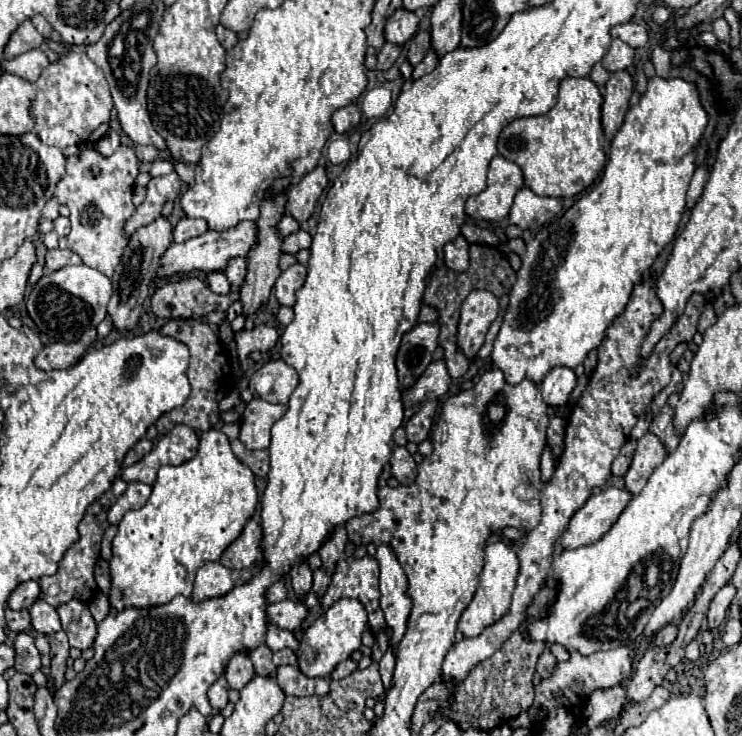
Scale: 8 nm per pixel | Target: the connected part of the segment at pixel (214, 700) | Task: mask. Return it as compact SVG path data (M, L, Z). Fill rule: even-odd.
M220 677L220 679L210 687L208 699L210 699L212 709L222 711L222 709L226 707L226 703L228 703L228 683L226 683L224 677Z

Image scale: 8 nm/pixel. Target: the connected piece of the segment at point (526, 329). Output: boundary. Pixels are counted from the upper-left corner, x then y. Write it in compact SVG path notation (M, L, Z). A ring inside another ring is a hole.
M654 77L654 79L648 81L648 89L640 97L640 103L636 107L628 109L622 127L618 129L616 137L612 139L608 165L604 167L602 181L598 185L594 185L594 189L590 193L580 197L560 219L556 219L550 225L542 227L536 233L536 237L526 245L526 253L522 255L522 267L516 273L516 283L510 289L510 295L508 295L510 303L508 303L508 309L506 309L506 313L502 317L502 325L500 325L500 331L498 331L496 339L494 339L494 349L492 349L492 355L490 355L492 363L504 373L504 377L506 377L506 381L510 385L518 385L524 379L530 379L532 383L540 385L542 379L546 377L546 373L550 373L554 367L576 369L578 365L584 363L586 355L592 349L598 349L602 345L602 341L606 337L606 329L612 325L612 321L616 317L620 317L624 313L624 307L626 307L626 303L630 299L630 293L632 293L634 285L642 279L642 273L652 267L652 263L658 257L658 253L674 239L674 233L676 233L678 223L680 223L682 213L684 213L688 183L690 183L692 173L694 173L694 159L696 159L696 149L694 147L698 147L700 137L702 137L702 133L706 129L706 123L708 123L708 115L706 115L704 107L700 105L698 91L696 91L696 87L692 83L686 83L684 79L662 79L662 77Z

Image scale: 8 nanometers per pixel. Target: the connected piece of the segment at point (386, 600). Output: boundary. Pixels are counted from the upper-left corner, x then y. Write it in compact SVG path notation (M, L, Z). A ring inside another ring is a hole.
M378 545L376 559L380 563L380 607L392 629L392 645L398 645L398 637L406 631L406 617L412 609L410 597L406 597L406 575L388 545Z

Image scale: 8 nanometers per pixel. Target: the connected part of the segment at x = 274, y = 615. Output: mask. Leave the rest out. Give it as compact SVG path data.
M284 599L280 603L270 603L266 609L266 621L274 623L278 629L286 629L286 631L298 629L306 615L308 615L306 605L302 605L298 601L290 601L290 599Z

